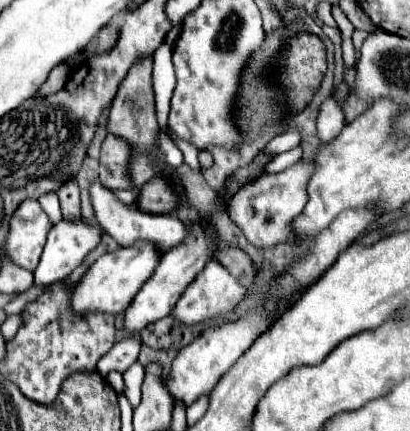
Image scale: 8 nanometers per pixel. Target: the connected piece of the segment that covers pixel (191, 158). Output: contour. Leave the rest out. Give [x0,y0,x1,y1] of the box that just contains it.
[169,130,201,172]

